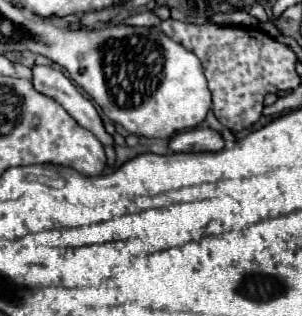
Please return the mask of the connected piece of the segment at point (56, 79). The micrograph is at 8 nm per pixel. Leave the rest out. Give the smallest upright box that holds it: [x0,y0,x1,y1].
[33,67,113,145]

